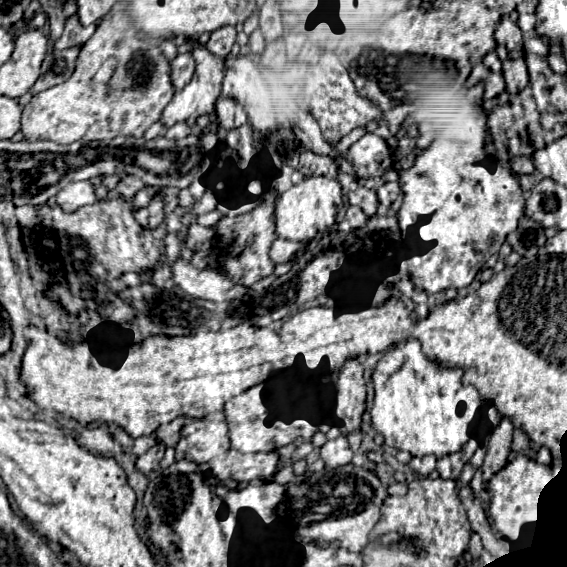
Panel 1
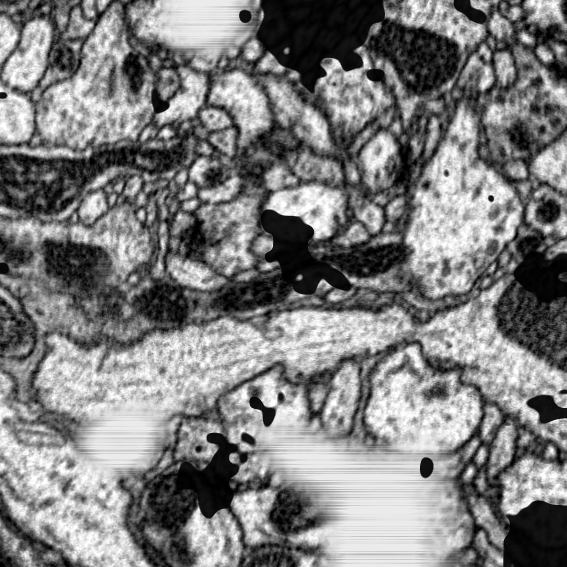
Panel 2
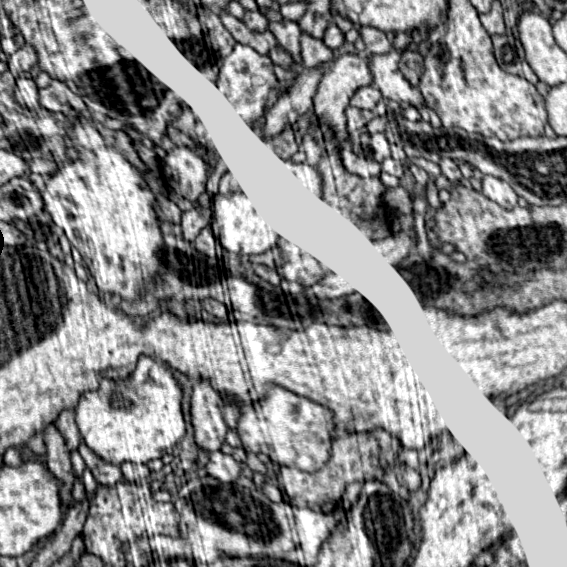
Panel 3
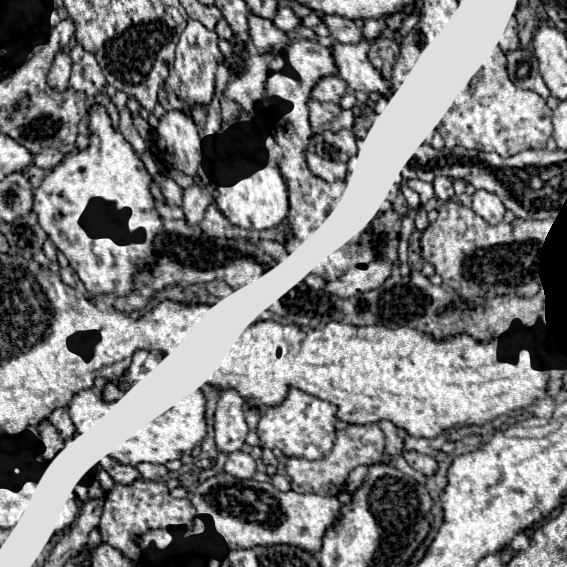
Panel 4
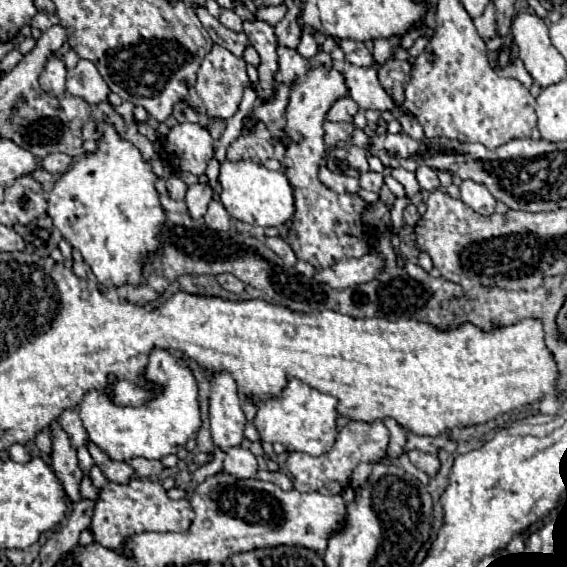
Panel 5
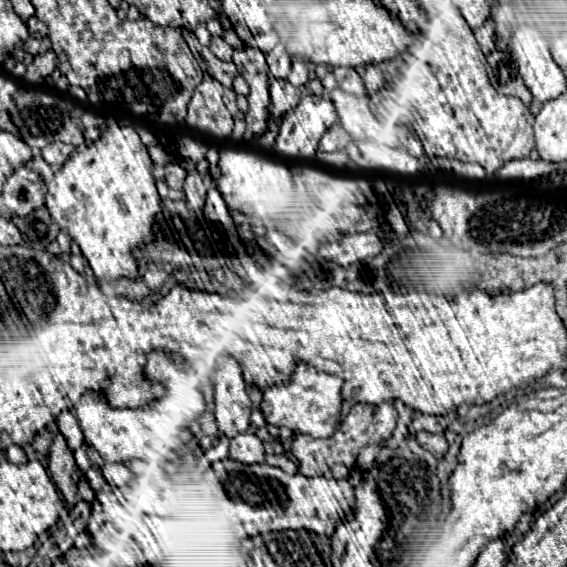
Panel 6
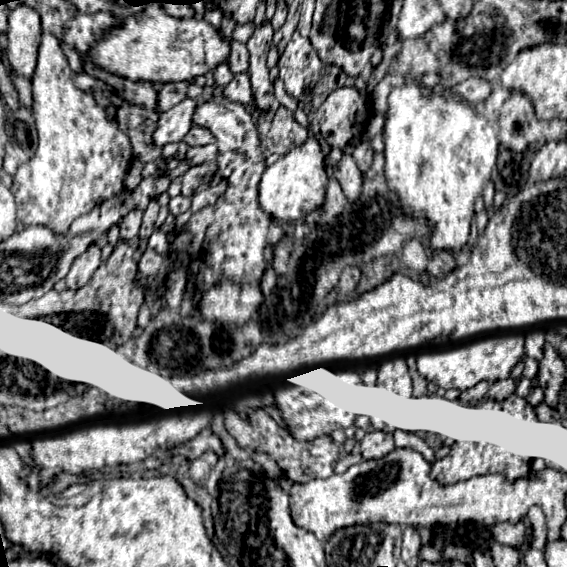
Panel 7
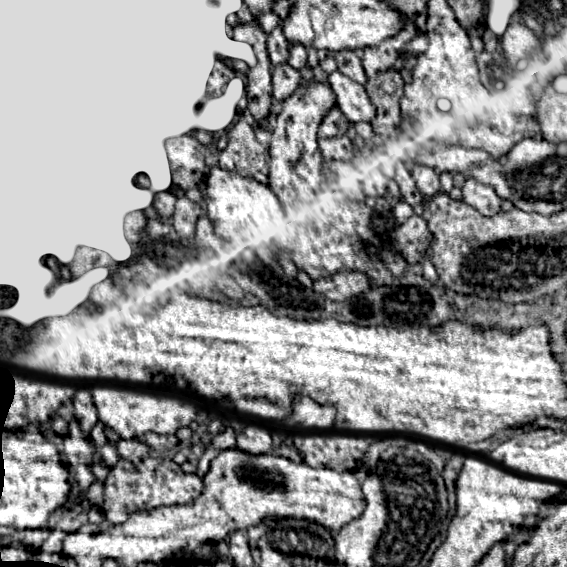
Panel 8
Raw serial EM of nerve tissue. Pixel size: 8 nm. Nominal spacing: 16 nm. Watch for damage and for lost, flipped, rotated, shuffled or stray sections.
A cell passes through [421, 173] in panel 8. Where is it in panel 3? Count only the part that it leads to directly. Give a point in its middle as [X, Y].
[449, 168]

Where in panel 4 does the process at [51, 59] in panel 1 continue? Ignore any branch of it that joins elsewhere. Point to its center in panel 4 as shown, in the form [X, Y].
[523, 69]

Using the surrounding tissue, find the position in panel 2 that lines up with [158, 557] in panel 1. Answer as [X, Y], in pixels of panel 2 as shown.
[159, 558]

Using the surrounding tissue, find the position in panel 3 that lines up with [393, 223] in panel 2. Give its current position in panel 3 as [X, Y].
[174, 226]

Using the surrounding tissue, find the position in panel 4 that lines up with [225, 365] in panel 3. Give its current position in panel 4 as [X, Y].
[252, 369]

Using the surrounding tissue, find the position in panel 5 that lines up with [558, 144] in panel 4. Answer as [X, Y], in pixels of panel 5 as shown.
[543, 134]

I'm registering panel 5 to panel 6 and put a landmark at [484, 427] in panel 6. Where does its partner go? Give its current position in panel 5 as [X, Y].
[477, 449]

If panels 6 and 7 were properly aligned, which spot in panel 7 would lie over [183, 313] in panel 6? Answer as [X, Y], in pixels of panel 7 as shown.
[404, 305]

